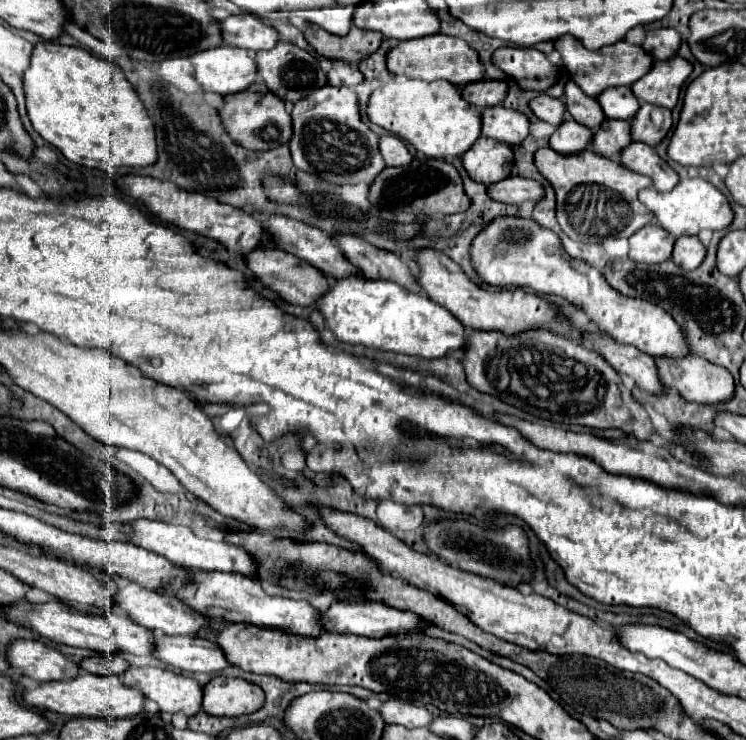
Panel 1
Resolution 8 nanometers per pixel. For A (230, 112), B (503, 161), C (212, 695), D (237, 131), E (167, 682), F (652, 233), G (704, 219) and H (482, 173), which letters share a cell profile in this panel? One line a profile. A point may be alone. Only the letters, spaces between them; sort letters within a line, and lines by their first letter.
A D
B H
C
E
F
G

